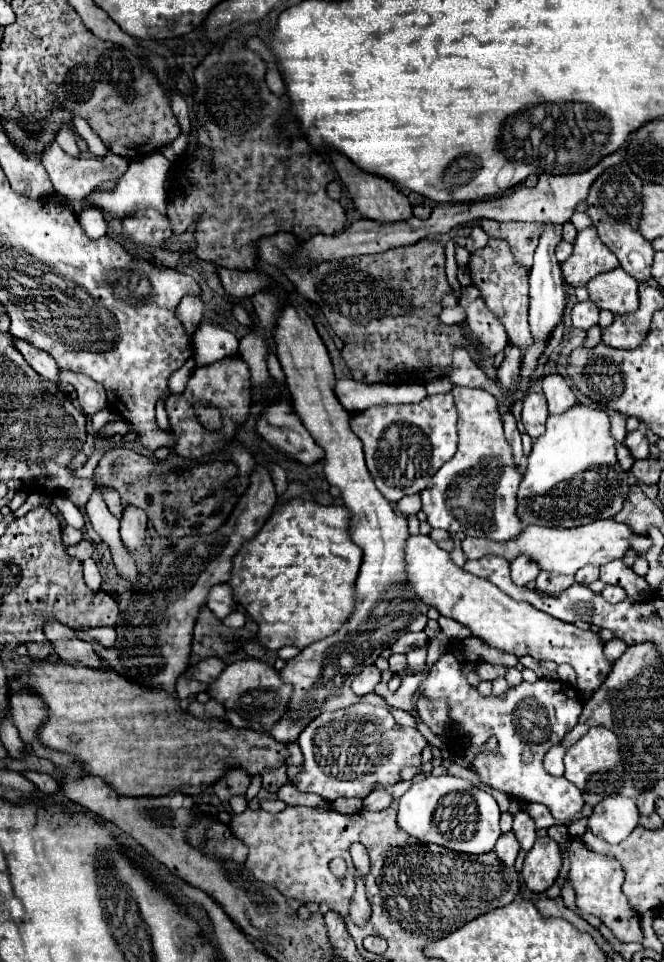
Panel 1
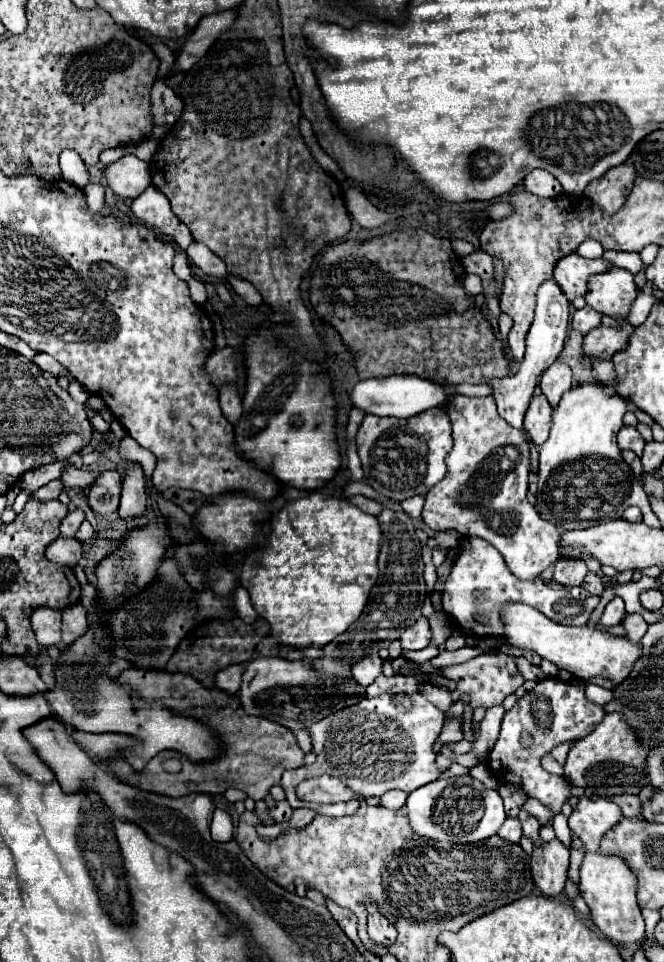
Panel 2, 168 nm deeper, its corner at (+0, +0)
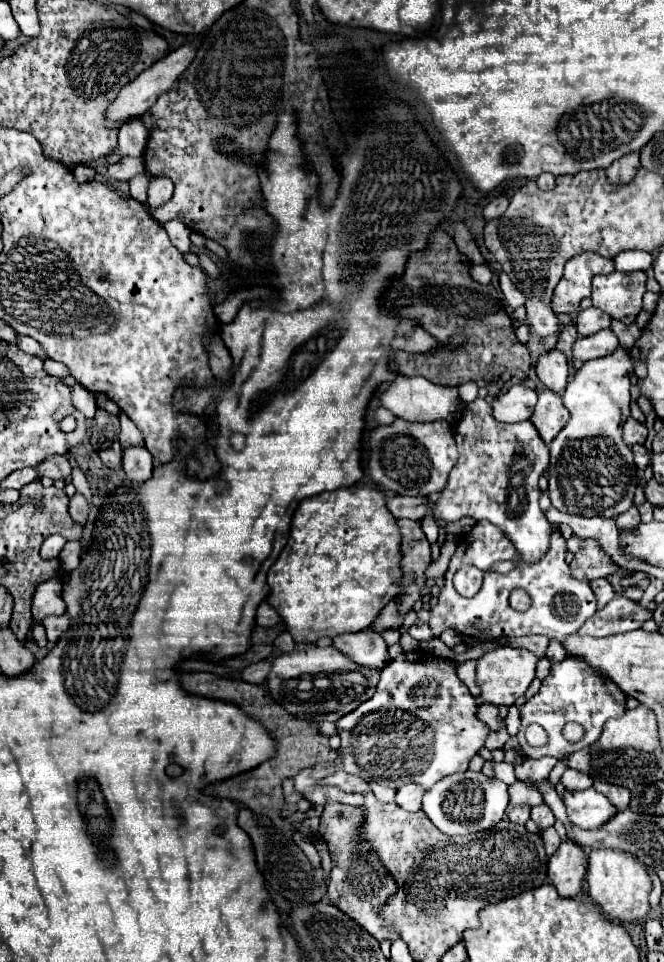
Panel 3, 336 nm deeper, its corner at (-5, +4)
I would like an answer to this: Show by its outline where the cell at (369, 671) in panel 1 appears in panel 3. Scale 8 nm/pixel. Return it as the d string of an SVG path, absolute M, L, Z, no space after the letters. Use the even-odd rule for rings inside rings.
M355 632L355 634L339 634L333 640L333 646L341 650L345 656L355 660L367 668L383 668L391 662L387 654L387 644L377 632Z

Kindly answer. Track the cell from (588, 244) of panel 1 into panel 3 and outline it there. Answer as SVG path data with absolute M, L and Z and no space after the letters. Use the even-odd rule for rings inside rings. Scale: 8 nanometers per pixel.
M583 252L565 264L565 274L555 288L551 308L559 312L575 312L579 302L591 296L591 278L597 274L611 274L615 264L611 258L603 258L595 252Z

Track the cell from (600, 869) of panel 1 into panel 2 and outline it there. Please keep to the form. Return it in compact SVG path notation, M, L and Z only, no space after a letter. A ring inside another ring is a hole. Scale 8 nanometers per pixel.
M586 852L580 866L580 894L590 908L594 924L608 940L622 944L644 940L644 920L636 904L636 876L622 858Z

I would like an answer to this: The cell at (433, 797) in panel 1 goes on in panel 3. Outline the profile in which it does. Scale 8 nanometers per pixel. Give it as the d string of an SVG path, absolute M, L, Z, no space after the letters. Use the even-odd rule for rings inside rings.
M471 770L441 778L423 796L423 812L447 836L465 836L495 826L503 818L507 804L509 804L509 794L505 782L497 778L487 778L483 772L471 772Z

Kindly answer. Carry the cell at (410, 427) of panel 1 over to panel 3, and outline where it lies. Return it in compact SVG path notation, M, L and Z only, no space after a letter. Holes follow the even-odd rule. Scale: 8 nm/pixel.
M397 418L389 426L379 426L369 438L369 474L385 490L403 496L427 496L441 492L457 460L457 446L447 422L407 422Z

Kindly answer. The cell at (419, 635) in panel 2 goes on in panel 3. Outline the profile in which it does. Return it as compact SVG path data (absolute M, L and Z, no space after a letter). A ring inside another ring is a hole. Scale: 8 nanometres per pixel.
M417 620L417 622L409 628L409 634L411 634L415 640L429 640L429 638L433 638L433 636L431 636L431 628L427 626L427 622L421 622L421 620Z

